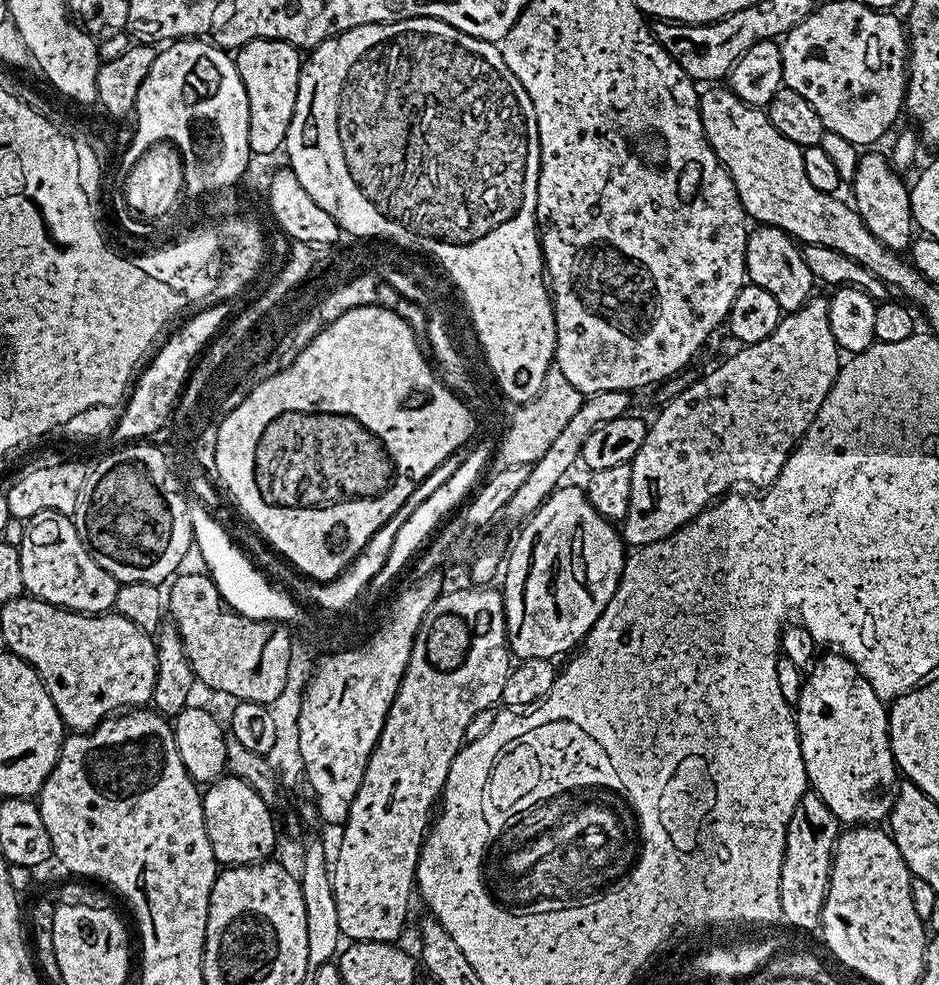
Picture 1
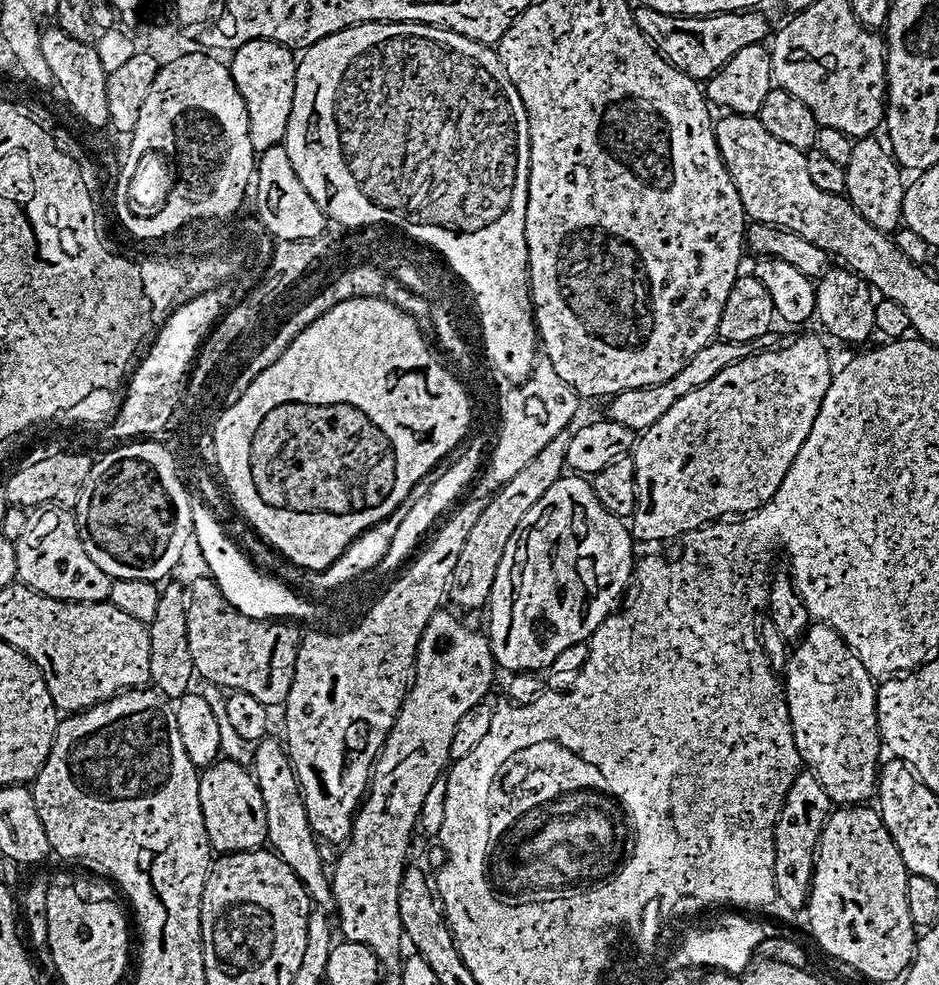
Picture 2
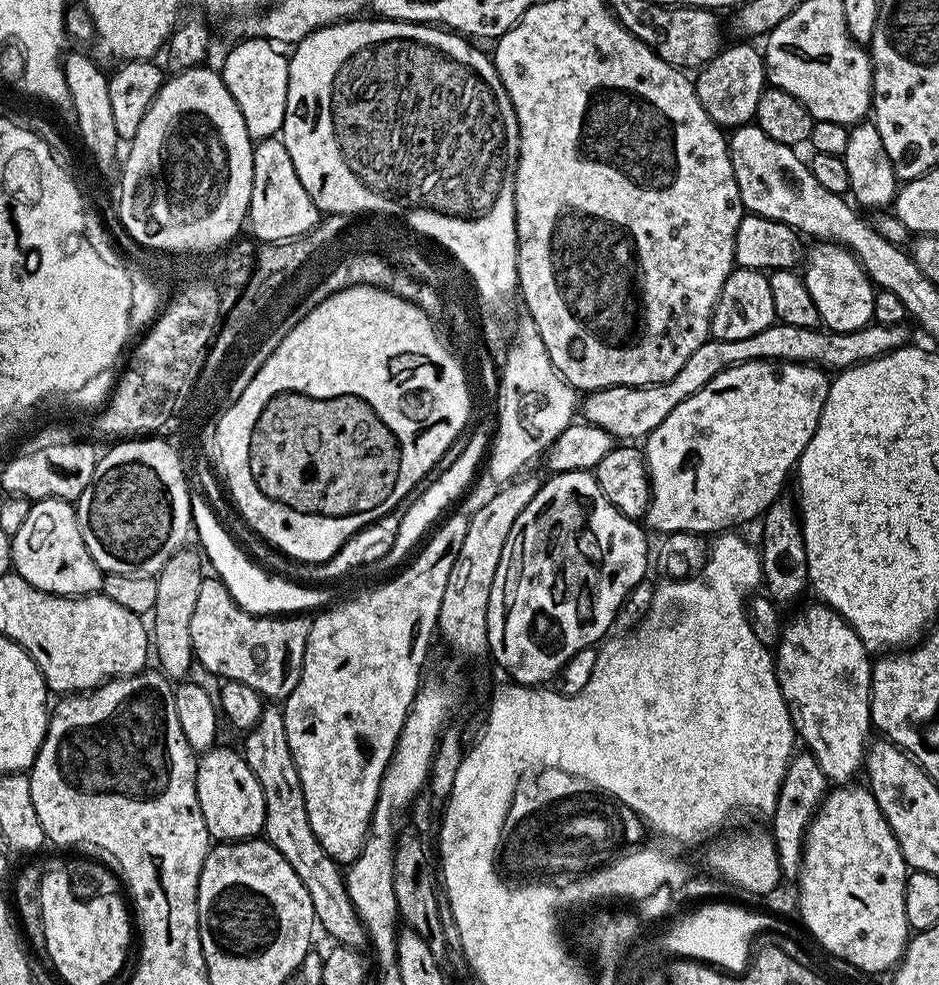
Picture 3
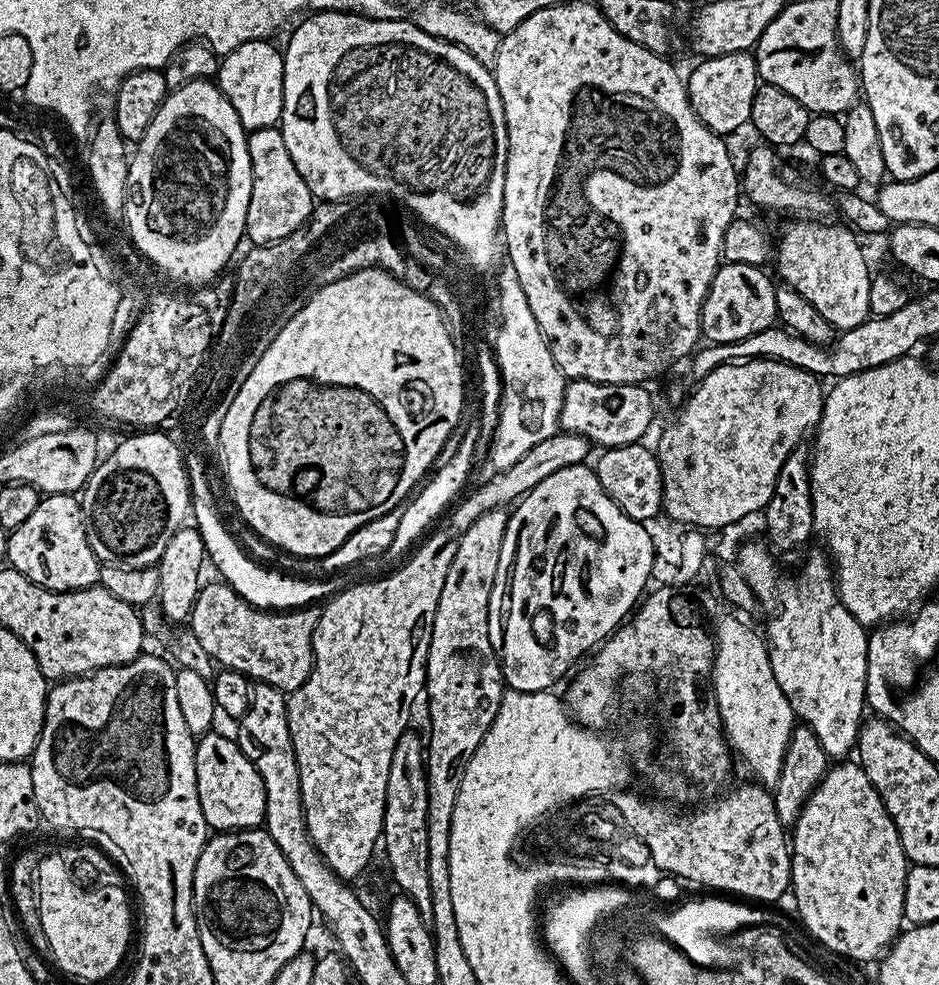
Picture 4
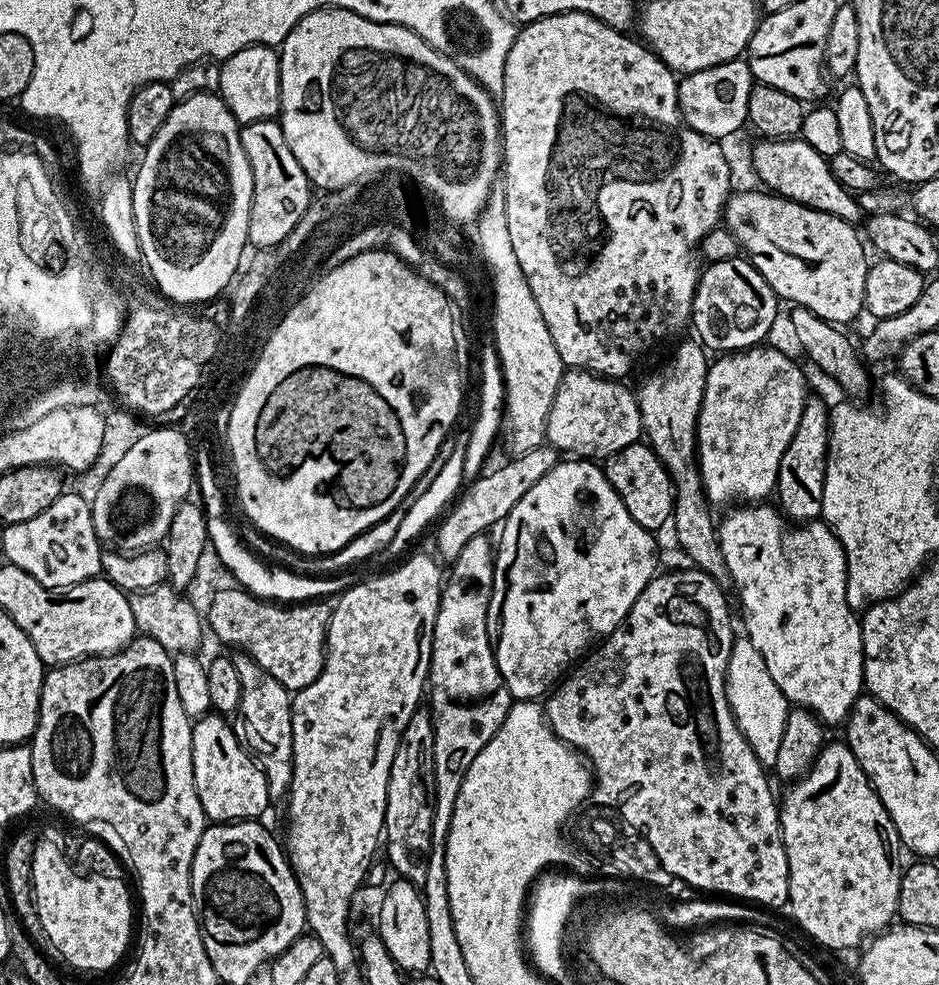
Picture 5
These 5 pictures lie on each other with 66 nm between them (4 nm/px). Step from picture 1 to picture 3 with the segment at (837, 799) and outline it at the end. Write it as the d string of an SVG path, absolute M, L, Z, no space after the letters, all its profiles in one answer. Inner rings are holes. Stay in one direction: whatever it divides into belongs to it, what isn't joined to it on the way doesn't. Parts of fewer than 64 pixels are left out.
M815 602L808 609L805 610L804 616L800 616L797 620L792 620L783 625L780 633L780 642L774 649L774 663L776 666L776 681L780 687L782 698L788 707L788 713L792 719L792 727L795 735L804 739L803 744L807 751L814 754L814 758L818 758L818 762L822 766L822 774L828 777L832 782L848 782L853 779L852 776L856 771L861 771L866 755L866 745L869 743L870 735L868 736L868 728L870 732L870 725L872 724L872 709L870 707L870 697L872 694L872 666L873 661L870 659L870 653L864 644L858 638L858 634L851 628L841 616L835 612L834 609L828 607L823 602Z

